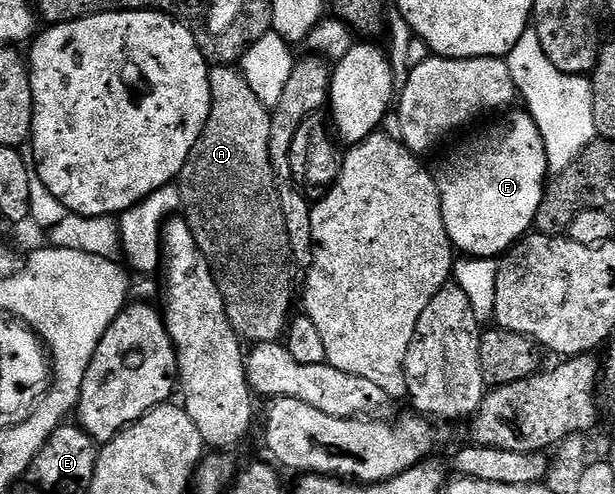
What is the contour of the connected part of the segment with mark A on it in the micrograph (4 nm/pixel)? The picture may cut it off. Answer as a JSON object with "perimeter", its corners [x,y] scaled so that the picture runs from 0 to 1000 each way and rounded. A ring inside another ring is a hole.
{"perimeter":[[[374,132],[348,134],[340,152],[340,184],[343,186],[340,241],[333,249],[330,271],[320,281],[320,289],[301,330],[301,338],[293,346],[288,360],[291,399],[298,405],[298,425],[294,425],[294,431],[312,464],[314,484],[319,486],[320,500],[328,508],[332,524],[338,528],[338,538],[364,607],[366,638],[371,640],[371,650],[377,658],[384,680],[389,682],[392,692],[407,694],[408,698],[450,690],[462,680],[470,656],[467,632],[473,626],[473,545],[476,547],[476,522],[470,476],[463,468],[463,435],[457,435],[457,427],[454,425],[454,405],[450,403],[450,387],[447,385],[447,356],[444,354],[444,338],[437,322],[441,233],[437,223],[418,200],[418,192],[411,192],[411,180],[405,176],[405,168],[395,158],[393,146],[387,138]]]}

